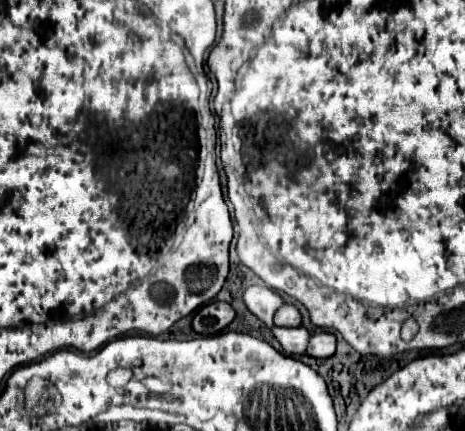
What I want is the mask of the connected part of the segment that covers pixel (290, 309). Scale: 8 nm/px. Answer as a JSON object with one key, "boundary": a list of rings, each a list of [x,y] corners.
{"boundary":[[[284,304],[282,308],[278,308],[278,312],[274,316],[276,326],[300,326],[300,322],[302,322],[302,316],[300,316],[298,308],[292,304]]]}

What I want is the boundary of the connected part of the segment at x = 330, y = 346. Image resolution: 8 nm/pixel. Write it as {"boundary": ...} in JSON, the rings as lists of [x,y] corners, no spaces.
{"boundary":[[[316,332],[310,336],[306,354],[312,358],[330,358],[336,350],[336,336],[332,332]]]}

